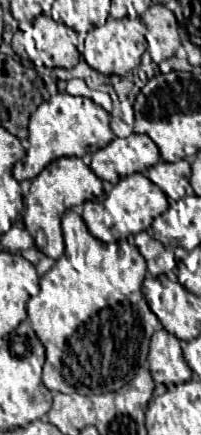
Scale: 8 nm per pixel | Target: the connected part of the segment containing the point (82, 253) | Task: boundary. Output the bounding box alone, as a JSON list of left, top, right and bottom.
[27,211,161,395]

